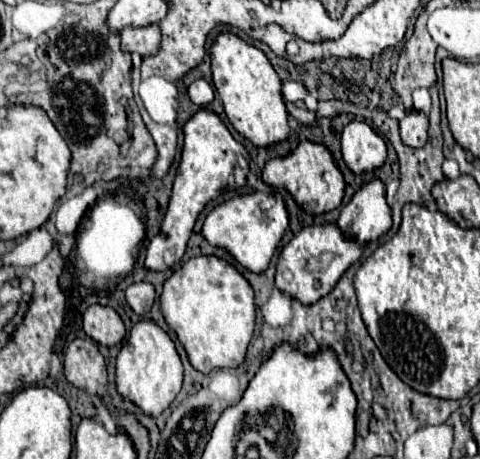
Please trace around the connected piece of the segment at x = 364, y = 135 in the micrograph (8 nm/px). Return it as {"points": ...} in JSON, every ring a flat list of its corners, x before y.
{"points":[[351,121,345,125,341,133,341,153,345,165,355,175,381,169,387,159,385,141,365,121]]}

